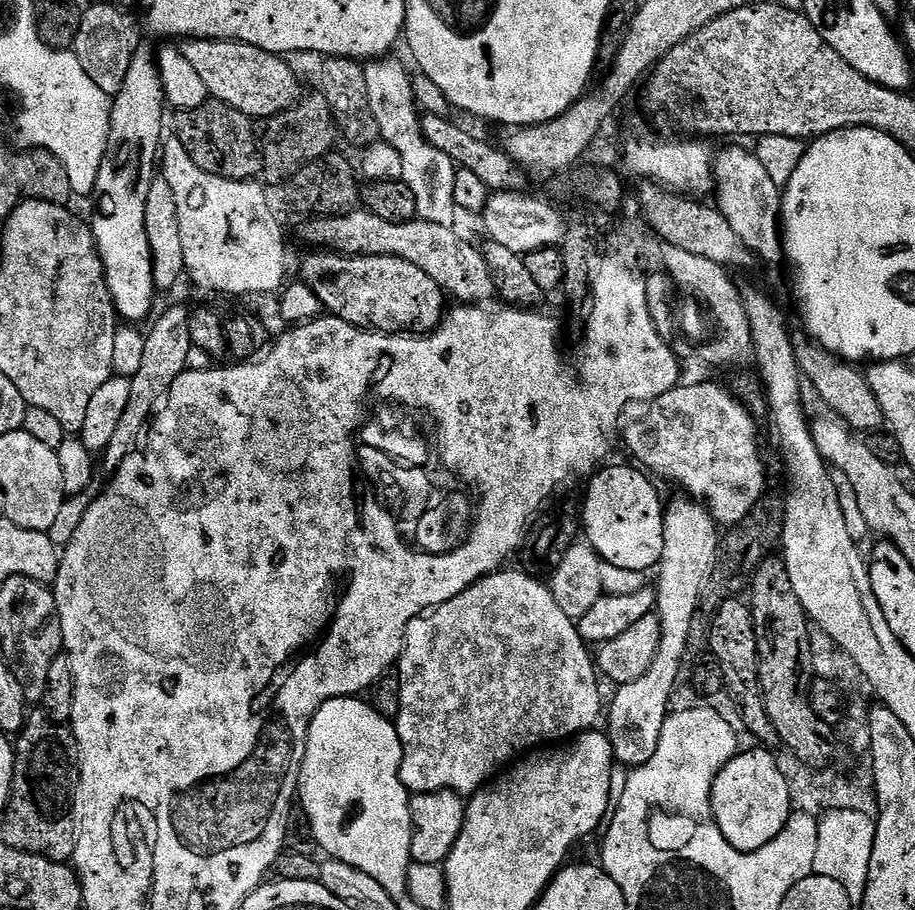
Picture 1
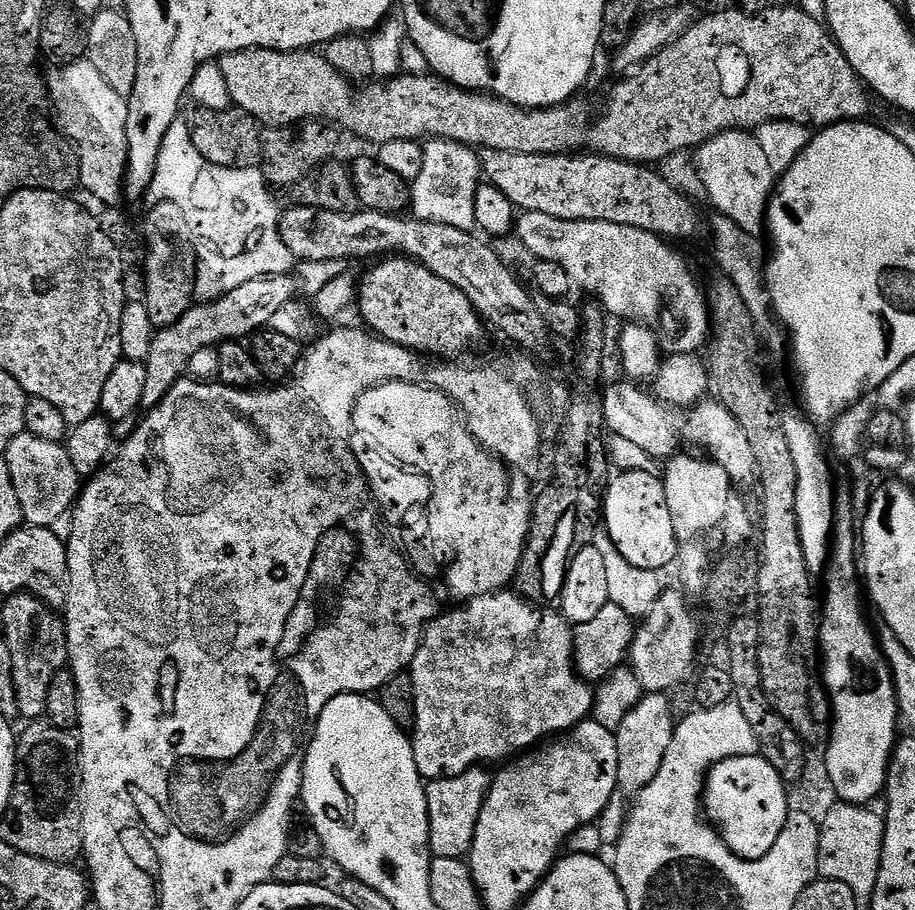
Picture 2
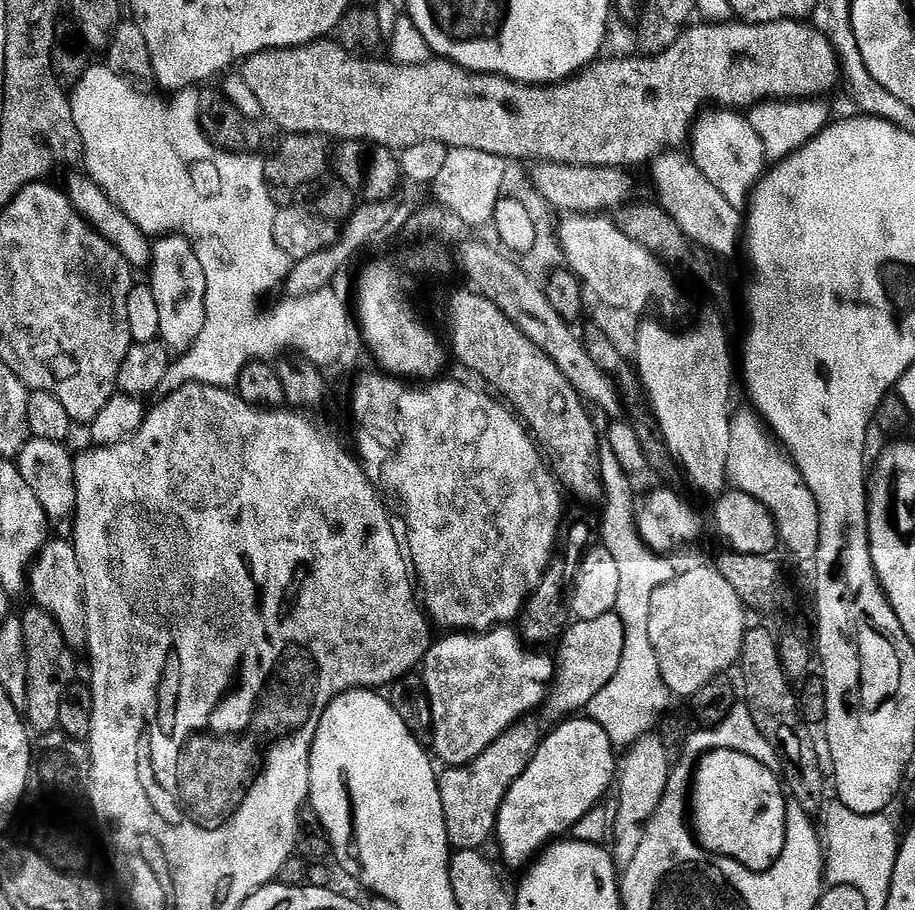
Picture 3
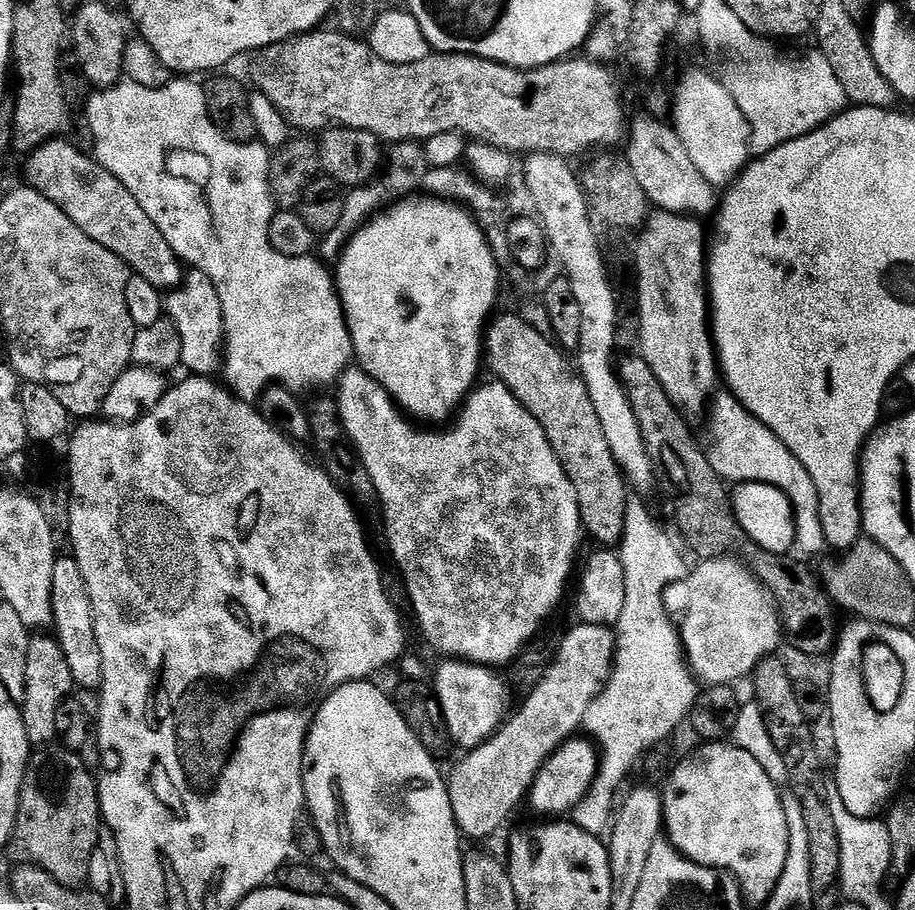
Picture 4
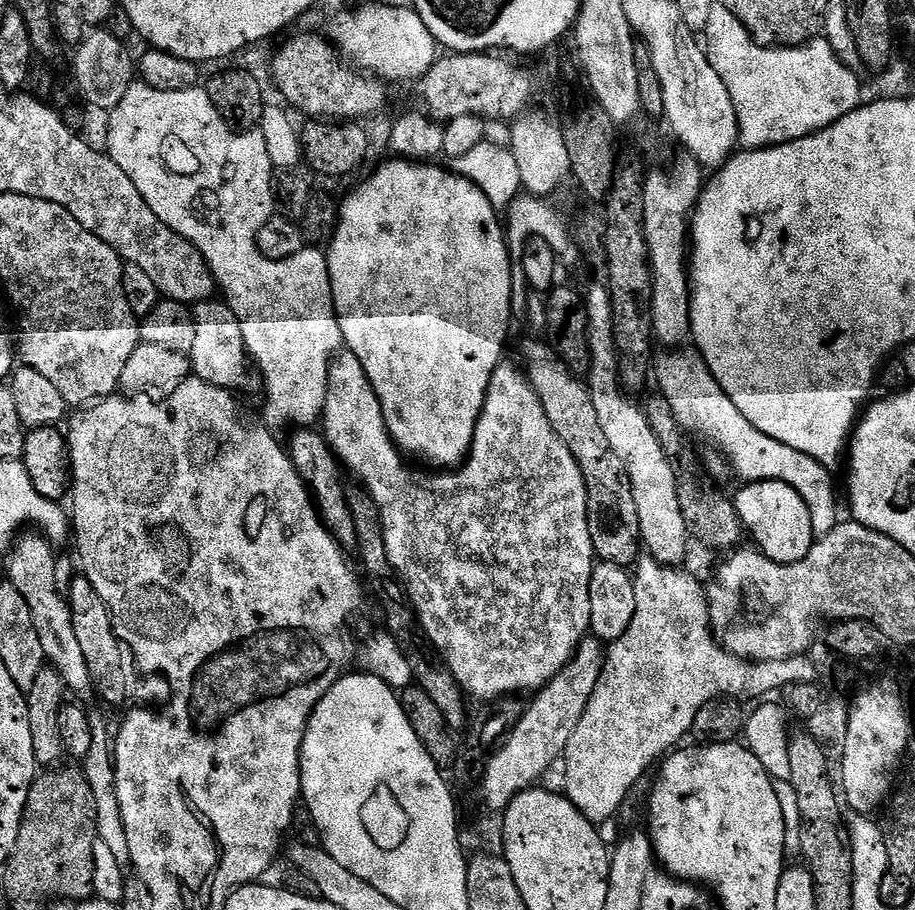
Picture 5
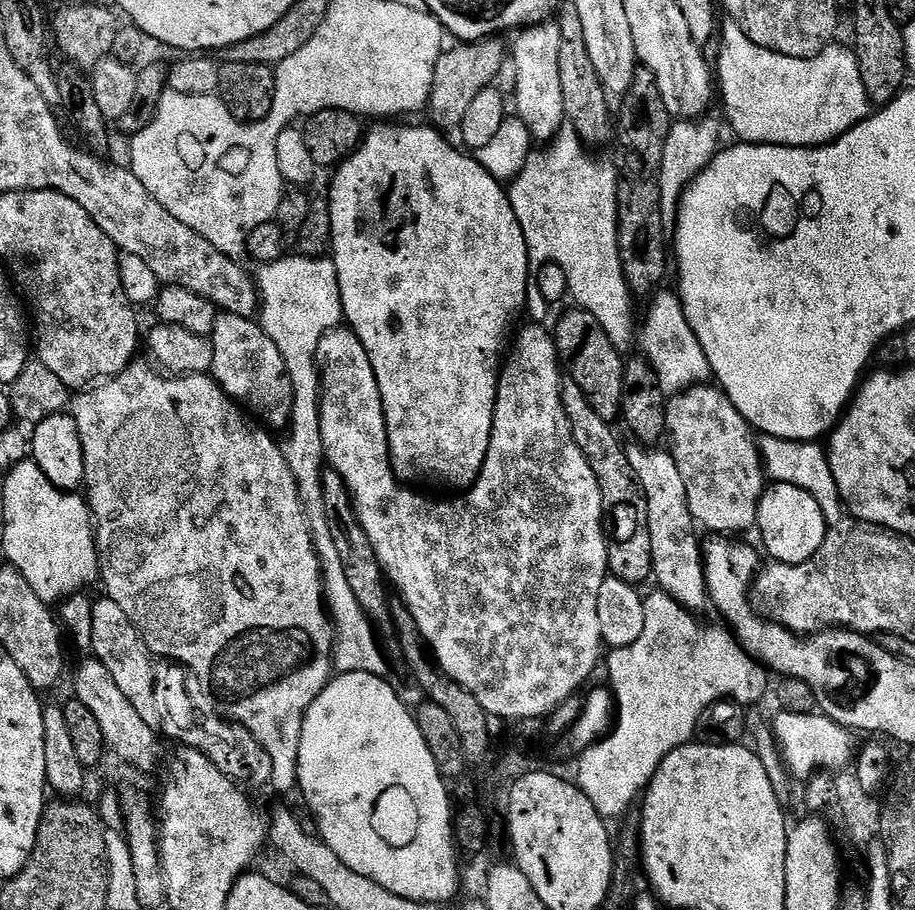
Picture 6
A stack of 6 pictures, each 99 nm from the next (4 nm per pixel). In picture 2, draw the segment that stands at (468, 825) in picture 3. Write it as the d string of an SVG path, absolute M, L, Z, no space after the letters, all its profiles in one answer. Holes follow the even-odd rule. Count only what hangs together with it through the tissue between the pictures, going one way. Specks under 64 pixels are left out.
M477 766L458 774L454 778L431 781L426 788L428 803L428 847L435 859L450 858L458 860L467 857L471 851L472 840L476 836L476 823L488 796L493 777L487 776L483 767Z

